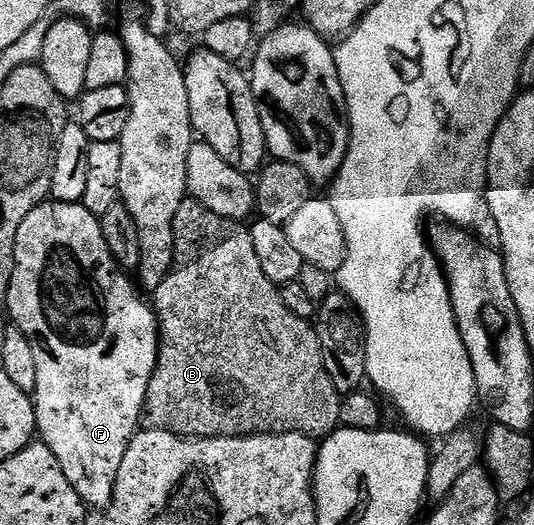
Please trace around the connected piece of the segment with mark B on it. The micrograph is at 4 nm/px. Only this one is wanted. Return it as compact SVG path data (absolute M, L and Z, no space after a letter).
M188 197L177 208L177 220L173 220L173 236L175 237L175 262L171 266L170 276L163 281L161 288L154 291L153 309L159 319L159 360L149 382L145 418L154 429L168 430L180 434L182 438L244 438L250 434L309 434L316 440L322 440L328 434L335 433L340 425L341 404L343 398L329 372L326 371L322 354L322 344L316 327L299 314L294 314L282 298L280 287L273 285L269 276L265 276L261 268L261 260L257 260L257 252L253 248L253 236L250 229L242 222L235 222L225 216L217 216L217 212L209 212L205 204Z

